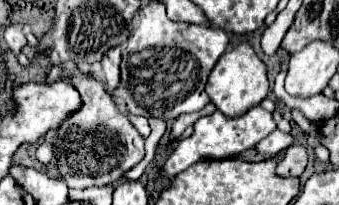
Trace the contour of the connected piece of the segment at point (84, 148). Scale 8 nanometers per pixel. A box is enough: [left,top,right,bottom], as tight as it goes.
[54,72,144,188]

